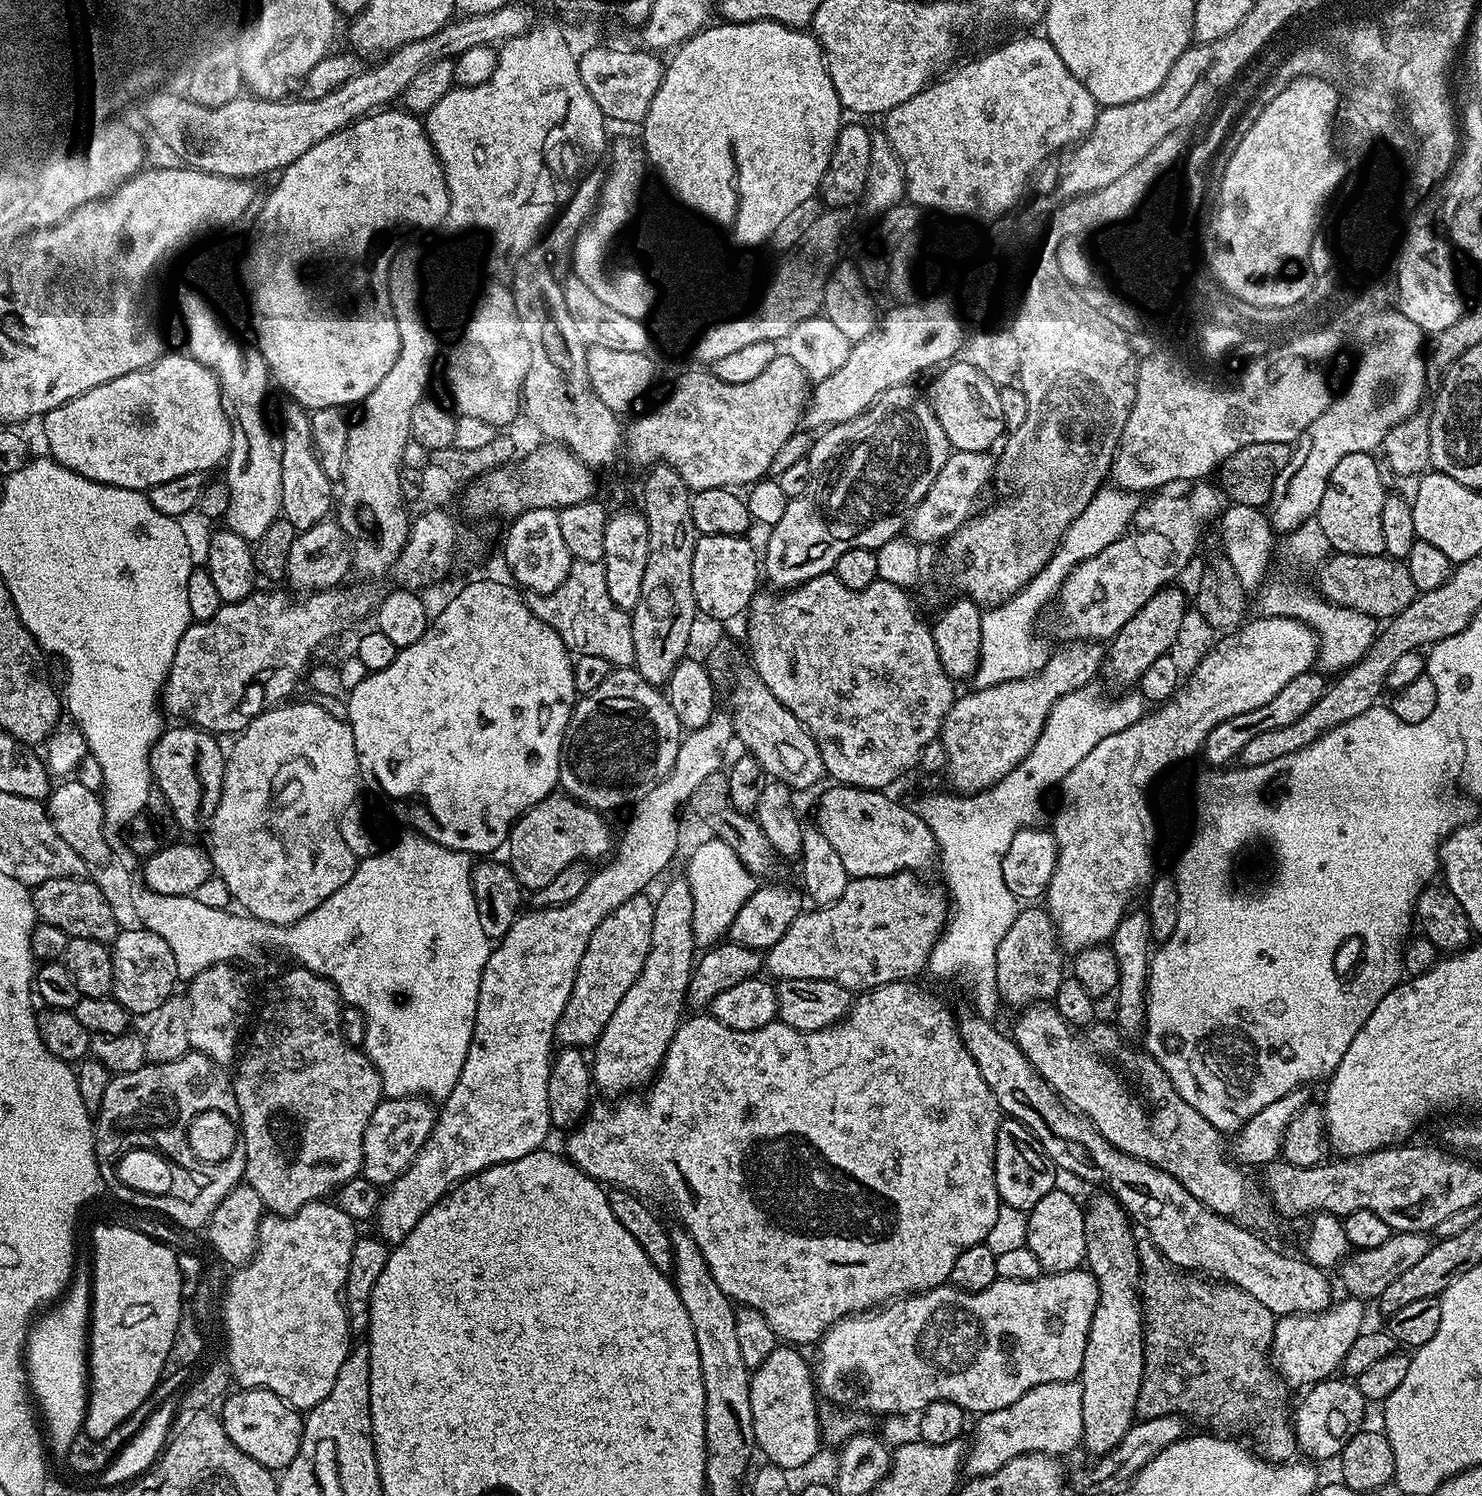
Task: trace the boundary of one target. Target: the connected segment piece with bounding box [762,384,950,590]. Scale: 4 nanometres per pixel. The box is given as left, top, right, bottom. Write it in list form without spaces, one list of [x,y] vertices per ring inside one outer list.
[[[900,384],[896,388],[891,388],[889,392],[876,399],[862,414],[858,414],[858,418],[854,418],[850,422],[831,425],[815,437],[810,455],[813,461],[818,462],[814,468],[814,487],[803,500],[789,500],[786,506],[786,514],[782,514],[782,522],[771,525],[769,531],[772,533],[768,536],[768,553],[765,556],[763,553],[762,556],[762,568],[766,573],[766,580],[772,584],[777,584],[777,586],[772,586],[780,590],[797,588],[799,584],[806,583],[810,578],[818,578],[823,572],[832,572],[838,558],[842,558],[842,554],[846,554],[846,550],[854,550],[855,548],[875,550],[882,547],[886,542],[897,539],[905,531],[912,509],[918,507],[927,498],[930,486],[934,486],[934,478],[938,478],[942,466],[946,466],[950,455],[946,430],[942,430],[942,422],[938,422],[938,418],[932,409],[931,399],[925,393],[923,396],[918,389],[912,387],[908,384]]]

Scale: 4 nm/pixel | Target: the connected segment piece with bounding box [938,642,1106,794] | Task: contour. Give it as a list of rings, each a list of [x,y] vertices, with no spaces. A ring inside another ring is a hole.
[[[1068,642],[1061,652],[1053,651],[1049,655],[1048,662],[1043,672],[1034,676],[1027,676],[1022,680],[1011,680],[990,688],[976,688],[965,694],[957,695],[956,701],[950,706],[950,710],[944,719],[944,727],[941,728],[939,741],[943,744],[948,762],[948,784],[953,793],[975,794],[985,792],[992,788],[1003,776],[1010,774],[1018,762],[1022,762],[1034,750],[1034,744],[1042,734],[1046,726],[1046,718],[1056,702],[1066,694],[1070,694],[1079,688],[1089,687],[1096,675],[1101,675],[1105,667],[1105,645],[1100,642]]]

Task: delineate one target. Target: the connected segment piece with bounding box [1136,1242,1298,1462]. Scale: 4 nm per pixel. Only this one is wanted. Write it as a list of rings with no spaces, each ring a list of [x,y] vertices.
[[[1150,1242],[1141,1243],[1138,1251],[1144,1309],[1144,1377],[1136,1403],[1137,1417],[1178,1416],[1189,1421],[1205,1420],[1212,1427],[1209,1429],[1216,1434],[1244,1432],[1252,1424],[1252,1432],[1260,1443],[1259,1455],[1273,1462],[1291,1461],[1298,1449],[1289,1413],[1288,1416],[1284,1413],[1286,1385],[1270,1363],[1277,1317],[1266,1310],[1266,1306],[1254,1298],[1254,1294],[1246,1294],[1235,1284],[1213,1282],[1177,1270]]]

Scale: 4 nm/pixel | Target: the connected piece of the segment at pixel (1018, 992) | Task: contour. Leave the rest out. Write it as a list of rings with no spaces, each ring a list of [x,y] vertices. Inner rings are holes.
[[[1040,906],[1025,907],[1028,908],[1025,912],[1024,909],[1017,911],[1014,926],[1010,926],[1010,930],[1006,930],[1006,938],[998,942],[994,992],[1015,1010],[1051,1001],[1066,978],[1066,956],[1056,938],[1056,926],[1043,907],[1036,907]]]

